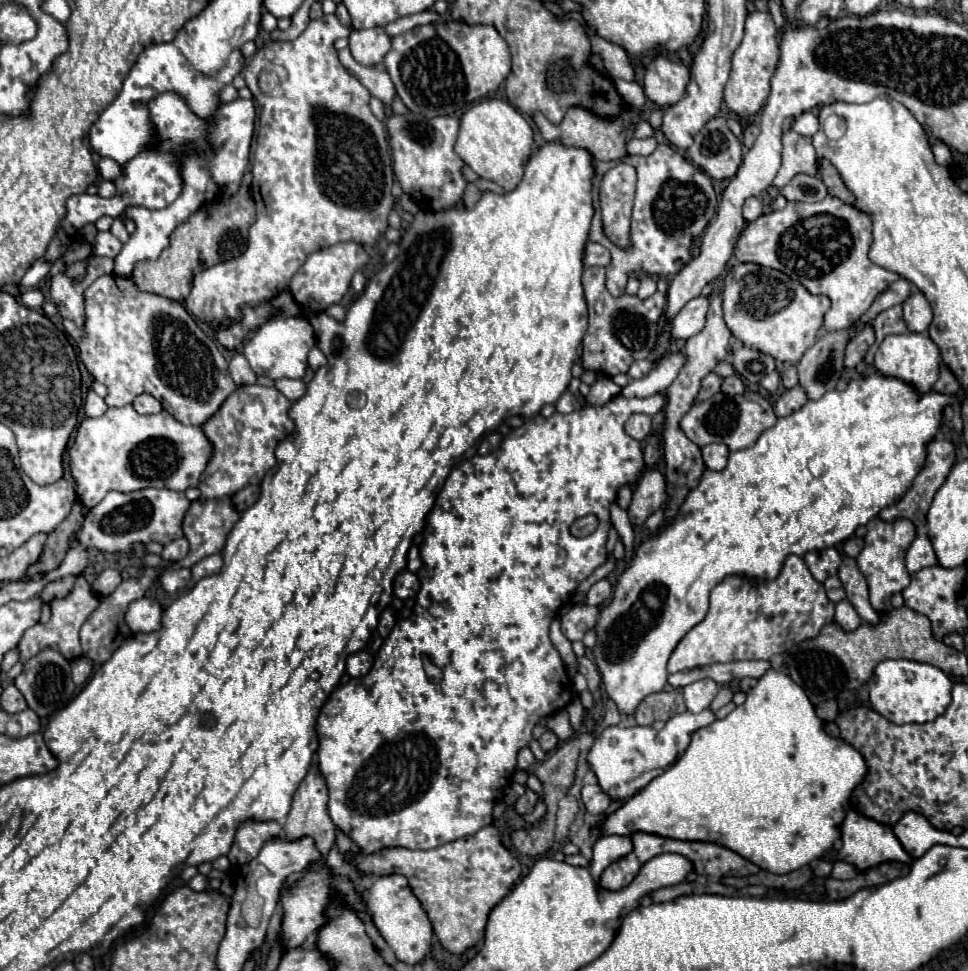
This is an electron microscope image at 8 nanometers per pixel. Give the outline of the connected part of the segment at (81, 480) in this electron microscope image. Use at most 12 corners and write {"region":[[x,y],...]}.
{"region":[[131,405],[85,417],[69,447],[83,511],[109,491],[185,491],[213,447]]}

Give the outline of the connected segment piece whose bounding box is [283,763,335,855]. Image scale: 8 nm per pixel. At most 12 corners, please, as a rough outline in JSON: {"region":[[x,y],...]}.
{"region":[[313,763],[293,795],[287,839],[309,835],[323,855],[335,843],[327,783]]}

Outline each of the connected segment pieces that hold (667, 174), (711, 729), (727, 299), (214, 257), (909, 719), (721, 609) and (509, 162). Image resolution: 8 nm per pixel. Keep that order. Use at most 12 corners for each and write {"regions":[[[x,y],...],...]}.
{"regions":[[[659,145],[637,169],[629,249],[603,230],[595,163],[589,241],[611,251],[607,289],[633,273],[669,277],[713,219],[709,175]],[[769,669],[601,835],[783,875],[833,847],[867,763]],[[757,263],[725,277],[723,317],[745,347],[797,363],[829,297]],[[241,187],[203,205],[155,261],[141,291],[183,301],[197,271],[239,257],[255,219]],[[881,661],[869,681],[887,721],[925,723],[951,703],[929,663]],[[789,555],[775,581],[727,577],[675,647],[677,673],[769,659],[835,603]],[[507,101],[461,115],[455,153],[479,177],[515,189],[531,125]]]}

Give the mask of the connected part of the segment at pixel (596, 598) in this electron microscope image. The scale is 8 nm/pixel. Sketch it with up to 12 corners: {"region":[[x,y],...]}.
{"region":[[597,581],[587,593],[587,605],[599,607],[611,599],[611,583]]}

